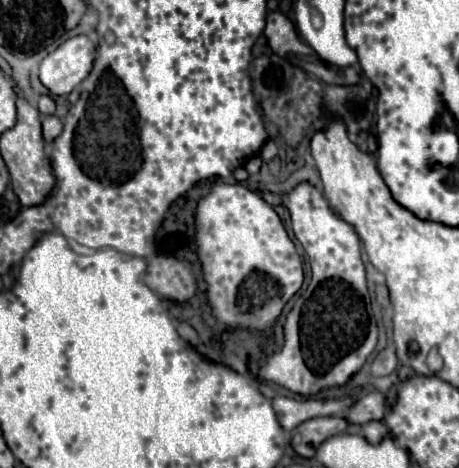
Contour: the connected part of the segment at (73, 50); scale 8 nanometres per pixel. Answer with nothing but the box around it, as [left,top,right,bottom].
[40,37,96,95]

